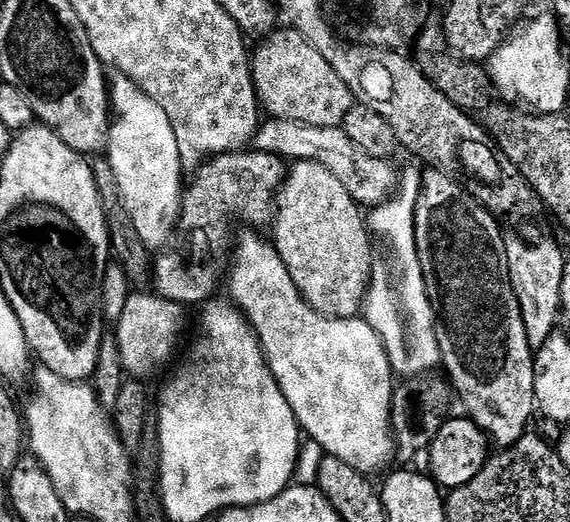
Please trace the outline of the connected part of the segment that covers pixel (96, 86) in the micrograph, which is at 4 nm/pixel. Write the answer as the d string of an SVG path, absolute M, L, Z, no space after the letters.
M89 63L89 75L85 75L85 83L79 87L79 91L75 91L73 97L37 99L35 105L30 105L34 116L44 126L49 127L58 138L84 157L92 157L97 150L100 152L106 146L106 138L109 135L111 102L106 73L104 66L91 67Z

